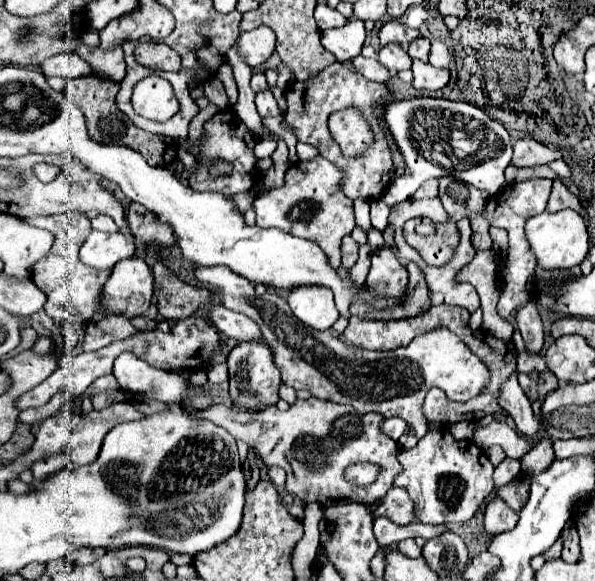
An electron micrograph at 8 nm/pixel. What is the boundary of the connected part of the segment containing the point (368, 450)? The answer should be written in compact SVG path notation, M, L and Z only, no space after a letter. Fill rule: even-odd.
M310 397L296 399L296 403L290 405L288 411L270 407L260 413L246 413L216 405L204 411L196 411L194 415L210 419L216 425L228 429L228 433L234 439L244 441L248 449L260 455L266 467L282 467L286 471L286 491L304 503L318 501L320 505L332 505L354 501L370 509L388 493L388 489L394 483L394 477L402 471L402 465L398 465L396 459L396 443L378 429L384 417L378 417L376 413L360 415L350 405L336 405L330 401L318 401ZM358 461L378 463L384 469L384 473L378 475L374 485L352 491L350 483L344 479L344 469L350 463Z

